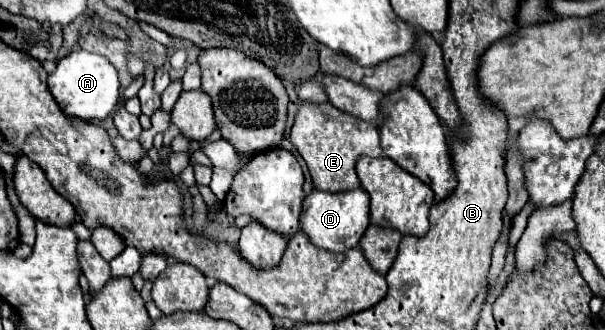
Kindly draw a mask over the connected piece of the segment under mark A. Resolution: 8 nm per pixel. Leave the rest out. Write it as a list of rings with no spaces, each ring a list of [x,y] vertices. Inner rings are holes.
[[[75,50],[71,54],[67,54],[55,68],[53,74],[49,74],[49,90],[53,94],[53,98],[57,100],[57,104],[63,108],[65,114],[69,116],[75,116],[75,118],[81,118],[81,120],[101,120],[101,118],[107,118],[113,108],[117,106],[119,102],[119,74],[117,74],[117,68],[103,56],[103,54],[95,54],[95,52],[87,52],[87,50]]]

